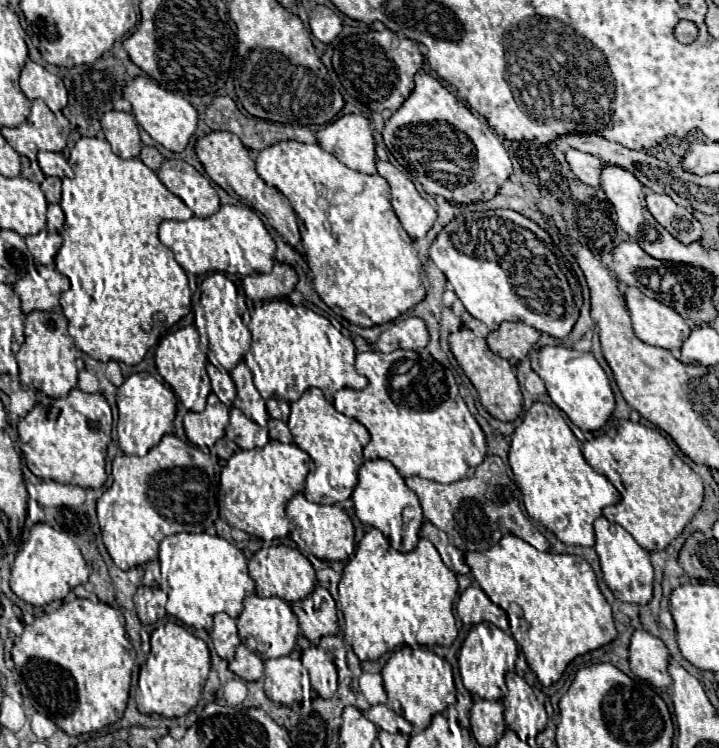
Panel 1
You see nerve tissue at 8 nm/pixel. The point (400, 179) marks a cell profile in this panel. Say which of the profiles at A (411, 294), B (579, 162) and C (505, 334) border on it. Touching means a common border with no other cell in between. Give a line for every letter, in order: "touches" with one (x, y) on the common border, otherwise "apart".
A: touches (392, 208)
B: apart
C: apart

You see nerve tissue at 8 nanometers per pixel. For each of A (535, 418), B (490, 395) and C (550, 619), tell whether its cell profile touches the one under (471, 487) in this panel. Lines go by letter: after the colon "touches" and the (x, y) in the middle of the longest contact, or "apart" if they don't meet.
A: touches (532, 520)
B: apart
C: touches (515, 536)

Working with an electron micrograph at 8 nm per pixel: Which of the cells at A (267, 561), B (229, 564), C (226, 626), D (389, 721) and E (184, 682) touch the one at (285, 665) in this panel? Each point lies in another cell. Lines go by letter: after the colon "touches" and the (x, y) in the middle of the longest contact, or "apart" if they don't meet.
A: apart
B: apart
C: apart
D: apart
E: apart

